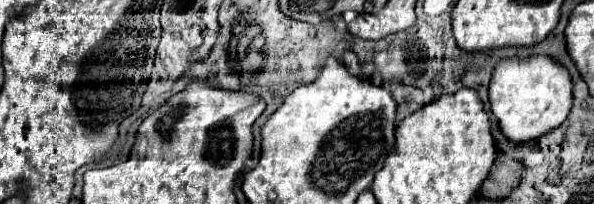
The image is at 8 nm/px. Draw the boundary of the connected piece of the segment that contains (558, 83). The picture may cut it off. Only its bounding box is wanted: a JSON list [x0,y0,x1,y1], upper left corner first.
[490,55,574,143]

